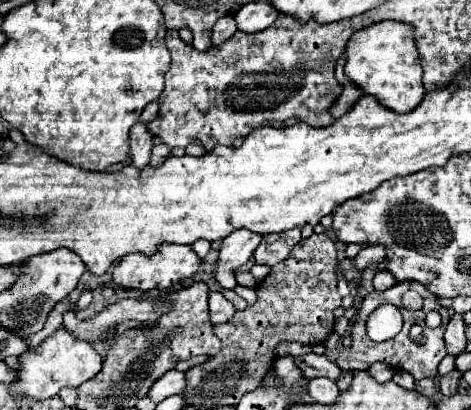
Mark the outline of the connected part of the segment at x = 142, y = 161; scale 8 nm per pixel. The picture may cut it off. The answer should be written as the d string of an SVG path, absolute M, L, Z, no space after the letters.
M139 121L131 127L131 161L137 167L145 167L151 159L153 149L153 133L149 131L149 125Z

